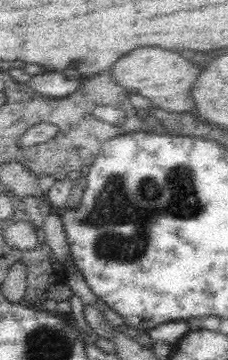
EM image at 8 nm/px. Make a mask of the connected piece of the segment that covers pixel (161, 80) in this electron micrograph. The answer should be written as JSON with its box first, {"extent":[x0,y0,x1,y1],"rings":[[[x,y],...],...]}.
{"extent":[110,46,202,112],"rings":[[[144,46],[122,56],[110,72],[116,83],[120,83],[126,89],[136,91],[145,99],[149,99],[152,105],[166,111],[182,112],[182,110],[193,110],[195,107],[196,101],[194,101],[192,86],[198,80],[202,68],[186,60],[176,50]]]}

